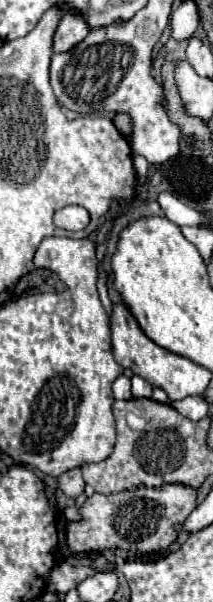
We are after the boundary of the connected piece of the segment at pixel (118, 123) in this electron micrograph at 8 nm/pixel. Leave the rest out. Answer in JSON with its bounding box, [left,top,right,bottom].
[113,112,133,138]

